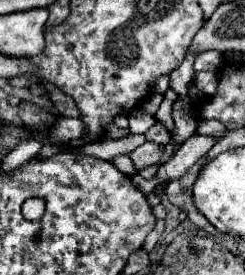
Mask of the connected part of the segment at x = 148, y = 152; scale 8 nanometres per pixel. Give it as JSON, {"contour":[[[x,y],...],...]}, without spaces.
{"contour":[[[145,142],[145,144],[141,144],[139,148],[135,148],[129,154],[129,158],[133,160],[133,166],[135,166],[137,172],[143,170],[143,168],[147,168],[147,166],[159,164],[161,156],[163,156],[163,148],[157,146],[157,144],[153,144],[153,142]]]}

